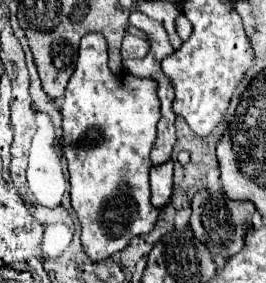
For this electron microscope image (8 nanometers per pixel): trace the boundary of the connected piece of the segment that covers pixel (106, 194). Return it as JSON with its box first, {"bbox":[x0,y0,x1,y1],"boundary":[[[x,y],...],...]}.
{"bbox":[61,32,161,262],"boundary":[[[99,32],[81,38],[75,72],[65,88],[63,112],[63,138],[61,146],[69,160],[71,206],[77,212],[83,232],[81,242],[87,256],[95,262],[123,250],[131,238],[153,230],[159,210],[151,204],[149,152],[157,138],[157,122],[161,118],[161,100],[157,96],[157,82],[151,78],[137,78],[133,74],[113,74],[107,66],[107,40]]]}

